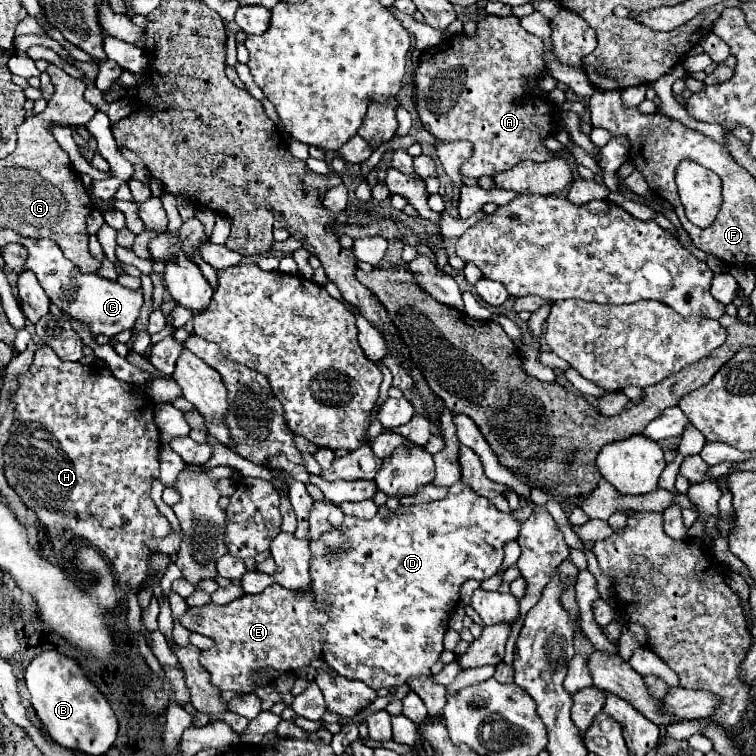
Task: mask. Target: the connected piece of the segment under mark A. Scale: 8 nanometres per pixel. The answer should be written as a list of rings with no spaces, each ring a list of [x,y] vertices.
[[[485,16],[477,22],[477,32],[475,34],[453,34],[449,38],[445,38],[447,42],[443,44],[437,44],[425,52],[421,52],[421,58],[419,58],[419,66],[415,70],[415,108],[417,108],[417,114],[419,114],[419,120],[423,122],[425,130],[429,130],[433,136],[437,136],[439,140],[469,140],[473,142],[473,156],[463,164],[461,168],[461,174],[467,176],[467,178],[481,178],[481,176],[495,176],[499,172],[505,172],[505,170],[511,170],[515,164],[523,162],[523,160],[531,160],[531,162],[547,162],[551,160],[555,154],[545,146],[545,140],[559,128],[559,122],[561,122],[561,116],[559,116],[559,108],[549,100],[549,98],[541,98],[537,96],[531,86],[529,86],[529,78],[541,78],[543,72],[547,70],[547,62],[545,62],[545,42],[543,38],[535,36],[535,34],[529,34],[527,30],[521,28],[519,24],[519,18],[515,16],[505,16],[505,18],[499,18],[499,16]]]

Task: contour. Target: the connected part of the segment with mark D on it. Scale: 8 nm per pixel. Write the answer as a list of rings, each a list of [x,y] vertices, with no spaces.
[[[461,482],[453,484],[449,488],[447,498],[443,498],[443,500],[433,500],[433,502],[415,504],[415,506],[399,506],[395,512],[389,510],[387,506],[379,506],[377,514],[371,520],[357,520],[353,516],[347,516],[345,524],[341,528],[333,530],[333,532],[325,532],[319,540],[309,542],[309,550],[311,550],[309,564],[311,564],[311,578],[313,578],[313,592],[317,598],[317,608],[325,610],[329,616],[327,624],[323,624],[323,632],[325,632],[323,658],[341,676],[363,680],[373,690],[399,688],[399,686],[407,684],[407,680],[413,676],[431,676],[431,666],[439,660],[439,654],[443,650],[443,636],[445,636],[445,630],[449,624],[449,614],[459,602],[461,584],[469,578],[479,578],[479,580],[491,578],[501,566],[505,542],[515,540],[519,534],[519,528],[521,528],[521,522],[511,512],[497,510],[485,496],[479,496],[477,492],[463,486]]]

